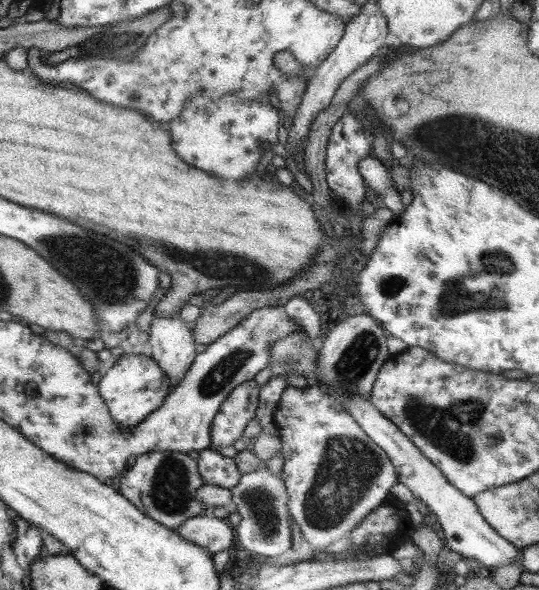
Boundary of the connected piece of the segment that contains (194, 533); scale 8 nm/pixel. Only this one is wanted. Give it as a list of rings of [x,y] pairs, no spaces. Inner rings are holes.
[[[199,514],[180,523],[174,532],[189,543],[201,547],[209,554],[225,551],[233,541],[232,526],[226,521],[212,517],[210,514]]]

